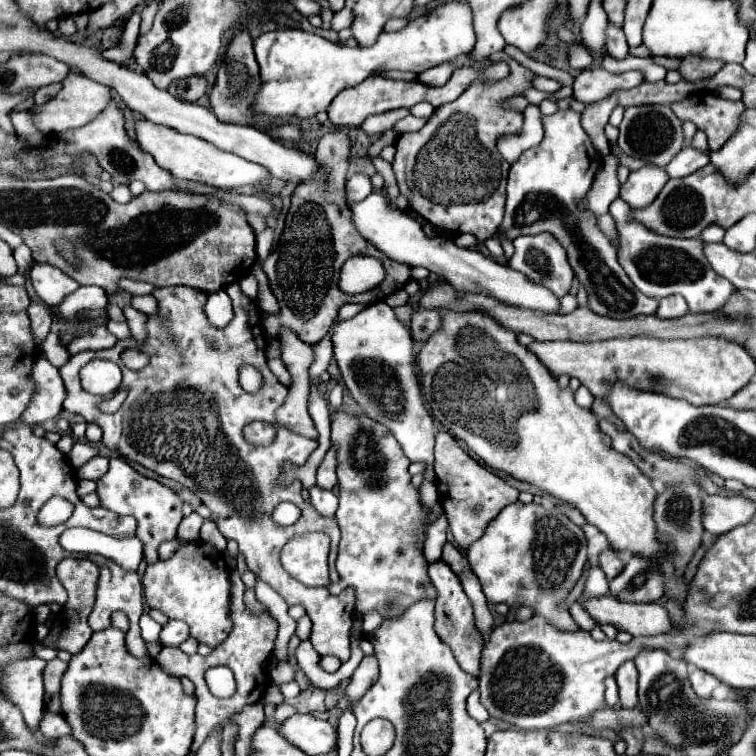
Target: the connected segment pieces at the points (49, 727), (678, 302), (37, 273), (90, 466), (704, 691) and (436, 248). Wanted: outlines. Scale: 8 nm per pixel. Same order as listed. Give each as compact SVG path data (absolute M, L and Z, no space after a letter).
M44 713L42 723L40 723L40 731L42 731L42 735L46 737L46 741L50 741L50 743L54 743L54 741L60 739L60 737L72 735L72 729L70 729L70 725L64 721L62 715L50 715L50 713Z
M670 295L670 297L664 297L660 301L660 307L656 311L656 315L660 319L674 319L674 317L682 317L686 315L688 307L686 307L686 301L680 297L680 295Z
M34 263L34 267L30 269L30 281L34 285L36 295L48 303L48 305L60 305L60 301L76 291L80 285L70 279L66 273L62 273L60 269L52 267L52 265L44 265L44 263Z
M96 455L96 459L86 461L86 463L76 471L76 477L78 477L78 479L92 479L92 481L96 481L96 479L100 479L106 471L108 471L108 459Z
M700 669L694 671L694 673L690 673L690 683L692 683L692 689L696 691L698 697L710 697L712 689L720 685L720 681L714 679L714 675L704 673Z
M374 191L364 201L346 203L346 205L352 213L352 223L354 223L356 231L362 237L366 237L366 241L374 243L386 257L390 257L398 263L406 263L410 267L422 265L428 271L434 271L440 277L444 277L456 291L474 291L474 293L482 293L482 295L500 299L502 303L510 303L514 307L558 313L560 301L558 301L558 297L552 295L552 291L526 279L522 273L514 271L512 267L496 263L494 259L482 255L480 251L458 247L452 239L444 239L440 235L426 237L426 233L422 231L422 225L408 213L394 209L382 191Z

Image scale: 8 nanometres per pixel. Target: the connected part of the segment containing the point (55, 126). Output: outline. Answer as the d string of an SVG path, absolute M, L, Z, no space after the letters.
M70 73L64 81L62 91L54 99L44 103L42 107L34 107L36 125L44 135L54 135L54 133L60 133L64 129L82 127L82 125L90 123L106 107L106 99L110 99L108 87L102 87L100 83L94 83L92 79L82 77L78 73Z

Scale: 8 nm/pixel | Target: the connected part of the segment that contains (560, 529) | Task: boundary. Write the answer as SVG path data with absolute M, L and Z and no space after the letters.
M512 503L506 505L492 523L486 525L484 535L474 541L466 553L472 571L478 575L482 583L482 591L488 603L506 603L510 609L530 607L534 615L542 615L550 625L560 631L578 631L580 627L574 623L570 611L562 607L562 601L568 597L572 587L582 577L582 569L586 565L586 537L578 525L574 525L558 507L544 507L536 503Z

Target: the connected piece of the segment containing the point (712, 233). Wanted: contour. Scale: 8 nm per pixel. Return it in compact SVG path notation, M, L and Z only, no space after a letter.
M708 225L702 231L702 239L708 241L708 243L720 243L724 239L724 227L720 227L720 225Z

